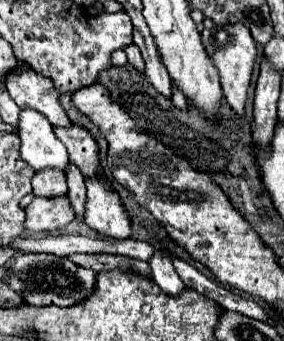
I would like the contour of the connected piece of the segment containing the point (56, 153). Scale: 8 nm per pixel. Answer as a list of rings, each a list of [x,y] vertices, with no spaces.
[[[32,109],[20,113],[18,135],[22,139],[20,155],[36,171],[40,169],[58,169],[66,171],[68,151],[64,143],[54,135],[50,121]]]

